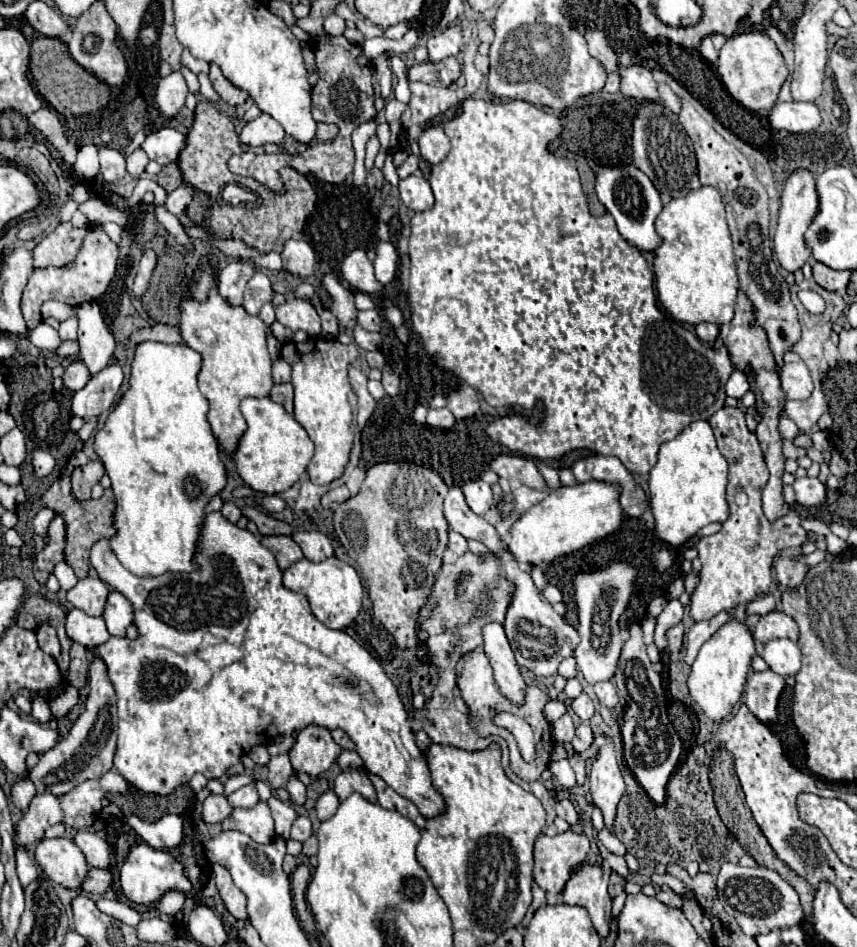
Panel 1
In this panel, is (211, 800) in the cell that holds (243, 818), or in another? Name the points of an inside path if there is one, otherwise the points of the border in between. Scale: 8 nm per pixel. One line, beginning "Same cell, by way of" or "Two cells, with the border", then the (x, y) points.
Two cells, with the border (219, 826), (226, 819), (228, 819), (230, 815), (232, 815), (233, 808)

